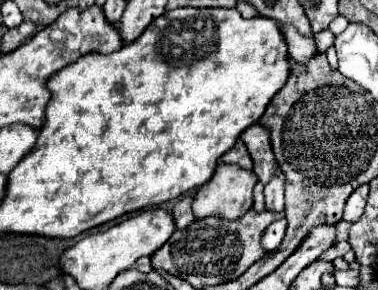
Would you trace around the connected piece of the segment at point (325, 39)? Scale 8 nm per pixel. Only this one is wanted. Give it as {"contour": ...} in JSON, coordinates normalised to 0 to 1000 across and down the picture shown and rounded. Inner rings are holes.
{"contour":[[[847,107],[831,121],[831,148],[836,148],[836,169],[847,183],[857,183],[878,155],[878,141],[884,141],[884,121],[873,107]]]}

